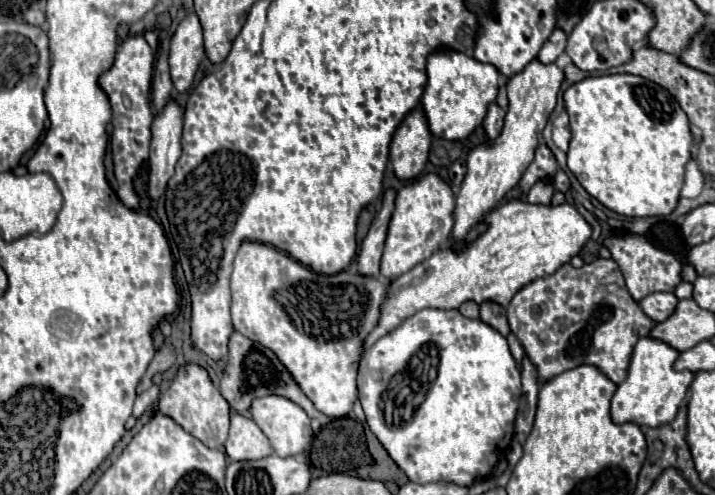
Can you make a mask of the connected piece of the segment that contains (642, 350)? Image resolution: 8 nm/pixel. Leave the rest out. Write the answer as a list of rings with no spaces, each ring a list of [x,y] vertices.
[[[642,337],[632,353],[632,363],[628,369],[628,377],[624,383],[618,385],[612,397],[612,419],[614,423],[638,423],[648,427],[658,427],[670,423],[676,413],[678,405],[686,397],[688,385],[694,379],[692,371],[674,371],[674,361],[678,359],[680,351],[670,347],[662,339]]]

